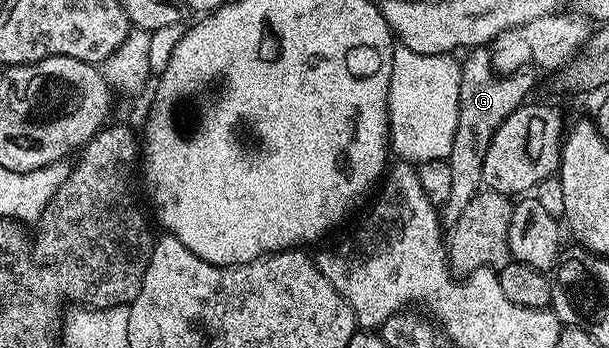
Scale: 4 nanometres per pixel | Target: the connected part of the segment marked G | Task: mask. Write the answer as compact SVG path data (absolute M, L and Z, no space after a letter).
M486 48L470 50L464 57L467 58L462 58L461 61L461 103L457 115L459 126L457 135L453 135L453 151L449 158L453 171L453 187L449 190L449 199L441 207L441 221L447 227L455 224L461 211L465 211L475 194L480 192L483 185L485 151L497 127L501 127L509 114L530 98L527 96L535 85L527 71L506 75L497 73L491 62L491 54Z

